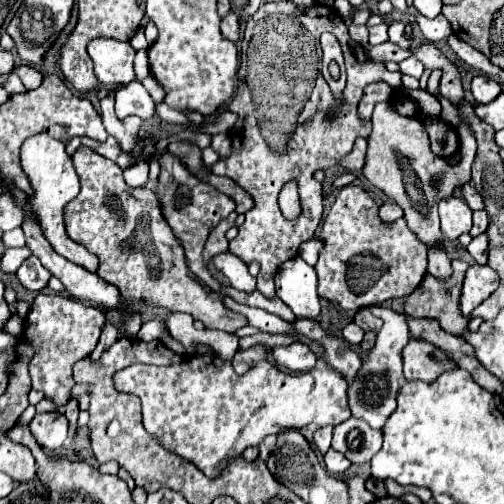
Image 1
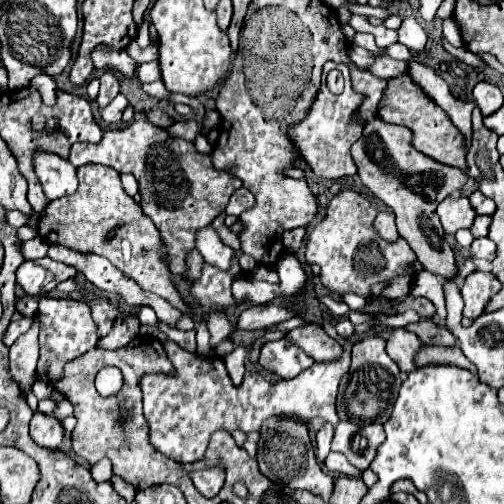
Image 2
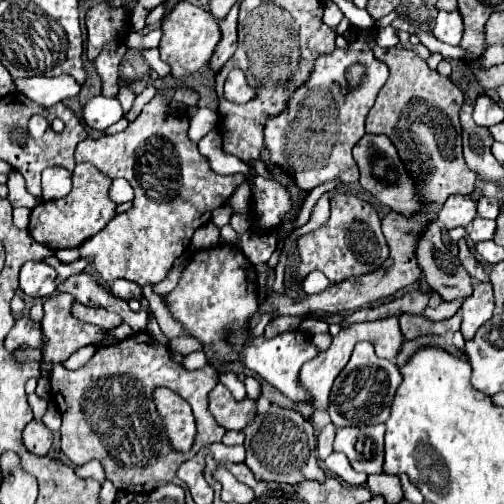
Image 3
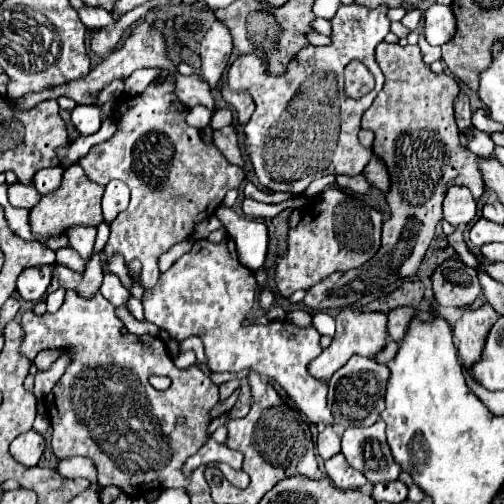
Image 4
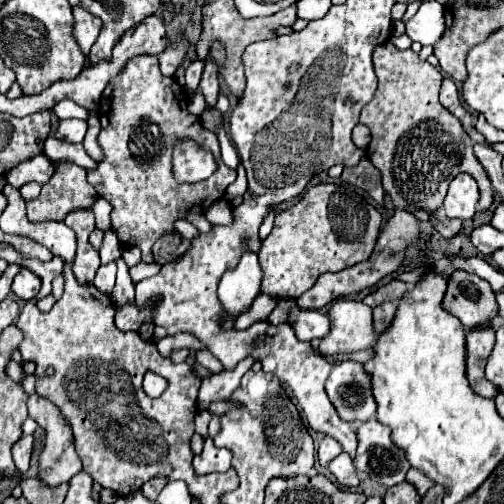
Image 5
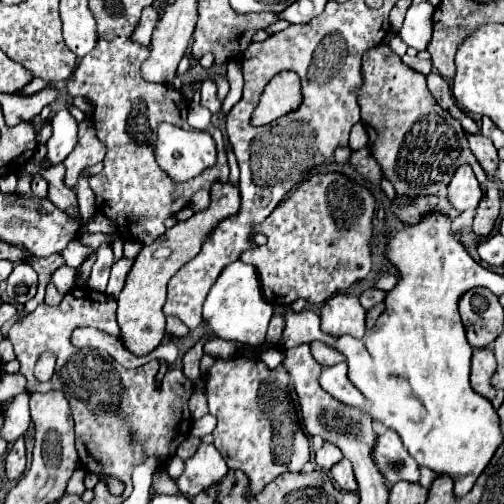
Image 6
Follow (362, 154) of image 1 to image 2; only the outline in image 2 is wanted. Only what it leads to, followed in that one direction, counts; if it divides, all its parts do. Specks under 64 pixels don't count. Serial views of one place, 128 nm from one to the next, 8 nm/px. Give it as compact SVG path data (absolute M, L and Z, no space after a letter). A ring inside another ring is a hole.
M332 60L326 62L322 70L320 92L316 96L316 104L312 104L308 116L304 118L304 124L296 124L296 128L292 130L292 140L296 140L296 146L300 148L302 158L310 164L310 168L314 170L318 178L346 178L346 176L356 174L356 164L350 156L350 146L362 136L362 126L356 122L350 122L350 116L358 108L360 102L362 102L362 96L356 94L350 86L348 66L336 64ZM332 68L340 68L346 80L344 92L340 96L334 96L326 84L327 74Z

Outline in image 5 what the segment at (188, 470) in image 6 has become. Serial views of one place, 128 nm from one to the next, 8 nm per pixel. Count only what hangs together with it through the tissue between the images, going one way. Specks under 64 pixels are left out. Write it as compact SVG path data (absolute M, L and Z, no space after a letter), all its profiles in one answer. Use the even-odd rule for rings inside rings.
M212 438L204 442L202 454L196 454L192 466L198 474L208 472L228 472L232 468L232 452L228 448L216 448Z

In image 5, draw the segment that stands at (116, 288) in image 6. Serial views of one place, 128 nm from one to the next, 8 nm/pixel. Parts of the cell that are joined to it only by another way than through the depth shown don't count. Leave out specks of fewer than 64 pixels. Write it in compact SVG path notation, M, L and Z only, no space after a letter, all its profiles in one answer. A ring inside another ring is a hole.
M140 262L138 265L134 266L134 268L130 268L130 276L132 276L132 282L138 283L143 279L152 277L156 275L162 266L156 263L146 264L144 262Z

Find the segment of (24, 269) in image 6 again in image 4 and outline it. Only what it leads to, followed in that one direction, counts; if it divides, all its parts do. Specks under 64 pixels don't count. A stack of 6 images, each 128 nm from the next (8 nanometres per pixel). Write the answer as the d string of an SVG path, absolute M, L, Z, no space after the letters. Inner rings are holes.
M44 264L44 266L26 268L26 270L18 276L18 284L16 284L20 296L22 296L24 300L38 302L38 300L46 294L46 290L48 290L48 286L50 286L50 282L52 282L54 266L56 266L56 264Z

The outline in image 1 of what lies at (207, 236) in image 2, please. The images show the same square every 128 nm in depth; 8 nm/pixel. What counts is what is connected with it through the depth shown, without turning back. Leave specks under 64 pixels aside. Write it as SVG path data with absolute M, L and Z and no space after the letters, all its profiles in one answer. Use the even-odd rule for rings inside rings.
M222 252L214 258L214 264L218 270L224 272L224 276L230 280L230 284L236 286L238 290L252 292L256 288L254 278L248 274L248 266L240 258L236 258L234 254ZM300 256L280 266L276 274L276 294L299 319L316 319L321 312L316 292L316 272Z

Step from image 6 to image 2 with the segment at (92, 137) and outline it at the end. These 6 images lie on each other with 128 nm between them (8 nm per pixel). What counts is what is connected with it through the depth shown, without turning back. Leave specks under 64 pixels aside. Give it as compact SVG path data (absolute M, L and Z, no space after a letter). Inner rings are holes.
M84 164L78 168L78 182L80 186L72 196L48 202L40 216L40 238L50 244L64 244L78 252L106 256L142 290L158 294L174 308L190 314L192 308L184 302L182 294L172 282L172 272L162 252L164 242L160 238L160 232L142 212L142 206L124 192L120 174L104 164ZM112 230L114 236L110 236Z

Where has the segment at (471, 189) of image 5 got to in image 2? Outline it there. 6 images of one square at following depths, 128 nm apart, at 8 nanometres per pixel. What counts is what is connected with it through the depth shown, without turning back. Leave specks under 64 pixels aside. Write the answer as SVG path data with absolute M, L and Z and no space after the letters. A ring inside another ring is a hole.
M448 196L438 204L438 216L446 234L456 234L462 228L470 228L476 212L472 210L468 198L464 196Z

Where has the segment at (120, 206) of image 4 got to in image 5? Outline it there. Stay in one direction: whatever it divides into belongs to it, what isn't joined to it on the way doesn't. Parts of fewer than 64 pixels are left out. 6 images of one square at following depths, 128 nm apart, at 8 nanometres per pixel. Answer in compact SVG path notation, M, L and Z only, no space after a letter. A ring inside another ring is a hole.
M98 198L96 204L92 206L92 212L96 216L96 228L98 230L110 230L110 212L112 212L112 204L108 204L106 198Z

